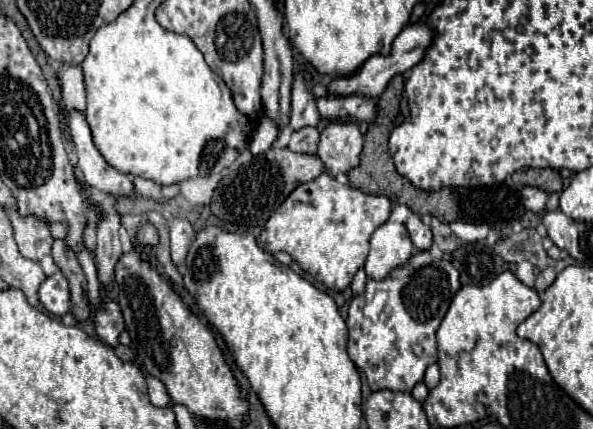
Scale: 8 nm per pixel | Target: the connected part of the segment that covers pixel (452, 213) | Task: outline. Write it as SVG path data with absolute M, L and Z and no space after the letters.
M396 75L388 87L384 89L384 93L380 95L380 99L376 101L376 107L380 109L374 123L370 123L368 133L366 133L366 143L360 155L360 165L348 171L348 183L350 187L356 187L364 193L386 193L390 197L392 203L404 203L408 205L416 215L434 215L440 221L452 223L458 219L464 221L474 221L474 223L486 223L490 227L508 227L514 219L518 219L516 215L516 189L508 187L508 185L492 185L492 187L474 187L474 189L466 189L466 187L446 187L440 191L422 191L418 187L414 187L408 179L402 179L402 175L398 175L394 161L390 159L388 153L388 137L390 131L394 127L394 117L398 113L398 103L400 103L400 95L404 89L404 79L400 75Z

